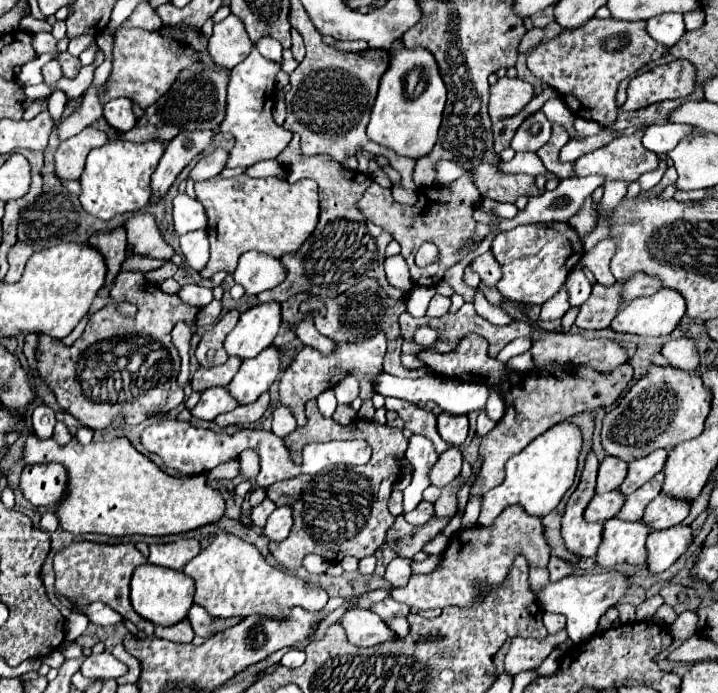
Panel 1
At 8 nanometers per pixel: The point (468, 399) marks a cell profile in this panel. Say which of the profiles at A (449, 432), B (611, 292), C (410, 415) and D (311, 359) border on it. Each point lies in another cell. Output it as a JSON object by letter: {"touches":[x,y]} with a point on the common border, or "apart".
{"A":{"touches":[453,415]},"B":"apart","C":{"touches":[407,400]},"D":{"touches":[375,382]}}

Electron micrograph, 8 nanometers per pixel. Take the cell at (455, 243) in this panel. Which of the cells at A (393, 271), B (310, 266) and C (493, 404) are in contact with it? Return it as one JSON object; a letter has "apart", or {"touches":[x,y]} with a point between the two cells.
{"A":{"touches":[408,268]},"B":{"touches":[367,216]},"C":"apart"}

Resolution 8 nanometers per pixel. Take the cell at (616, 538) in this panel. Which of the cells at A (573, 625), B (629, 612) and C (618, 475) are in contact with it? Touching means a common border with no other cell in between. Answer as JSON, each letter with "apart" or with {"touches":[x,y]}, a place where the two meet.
{"A":{"touches":[606,569]},"B":"apart","C":"apart"}

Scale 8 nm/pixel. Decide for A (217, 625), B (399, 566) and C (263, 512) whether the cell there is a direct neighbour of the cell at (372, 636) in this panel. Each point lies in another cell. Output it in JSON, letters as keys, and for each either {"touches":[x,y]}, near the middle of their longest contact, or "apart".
{"A":"apart","B":"apart","C":"apart"}

